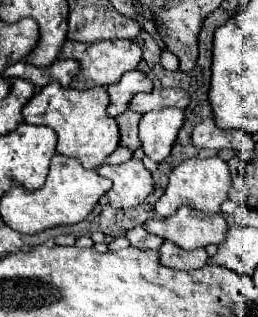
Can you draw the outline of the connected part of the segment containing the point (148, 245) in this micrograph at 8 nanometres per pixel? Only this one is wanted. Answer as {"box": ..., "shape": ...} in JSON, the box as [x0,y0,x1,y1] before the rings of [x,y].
{"box":[125,226,163,250],"shape":[[[135,226],[125,236],[127,236],[129,244],[135,246],[135,248],[139,248],[139,250],[157,250],[163,244],[163,240],[159,236],[149,234],[143,226]]]}

